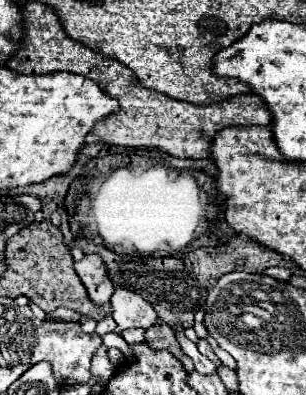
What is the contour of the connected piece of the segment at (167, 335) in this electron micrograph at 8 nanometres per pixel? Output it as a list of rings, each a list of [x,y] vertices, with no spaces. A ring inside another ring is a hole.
[[[157,320],[151,328],[147,328],[147,344],[151,344],[151,348],[169,348],[175,356],[181,352],[173,328],[167,326],[163,320]]]

